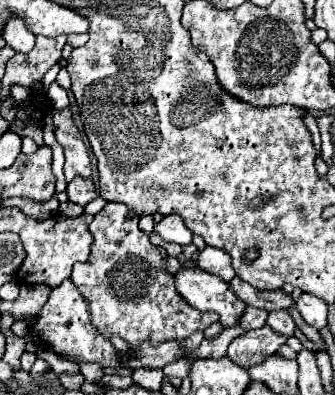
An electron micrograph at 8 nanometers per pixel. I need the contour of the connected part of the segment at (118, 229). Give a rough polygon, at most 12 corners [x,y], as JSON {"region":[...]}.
{"region":[[121,203],[89,223],[71,279],[93,325],[131,347],[217,321],[185,303],[167,251]]}

